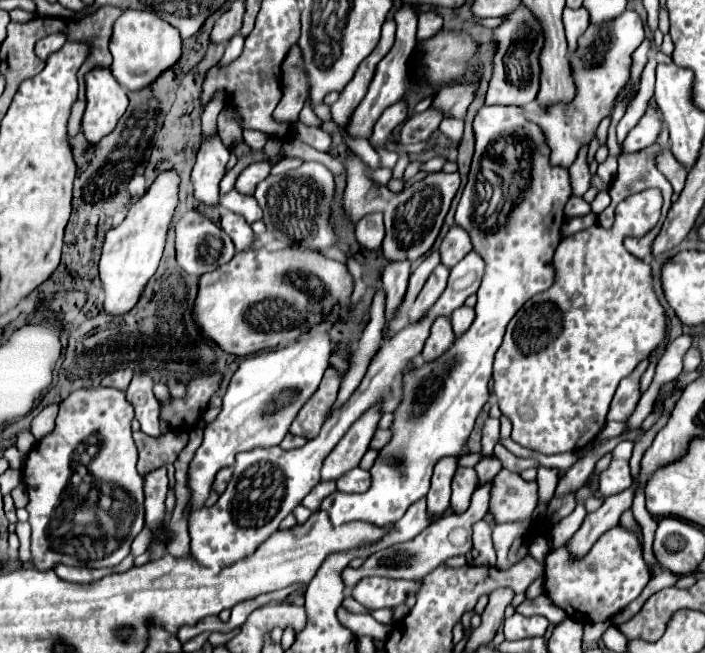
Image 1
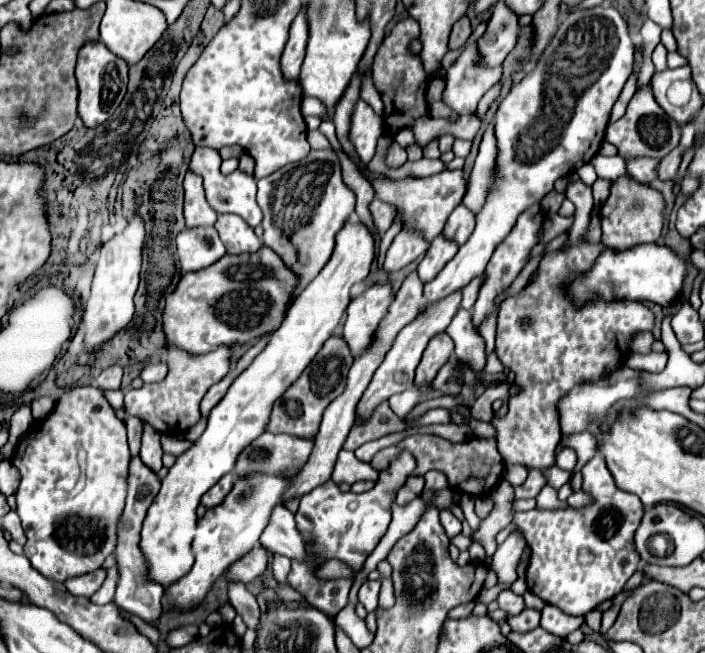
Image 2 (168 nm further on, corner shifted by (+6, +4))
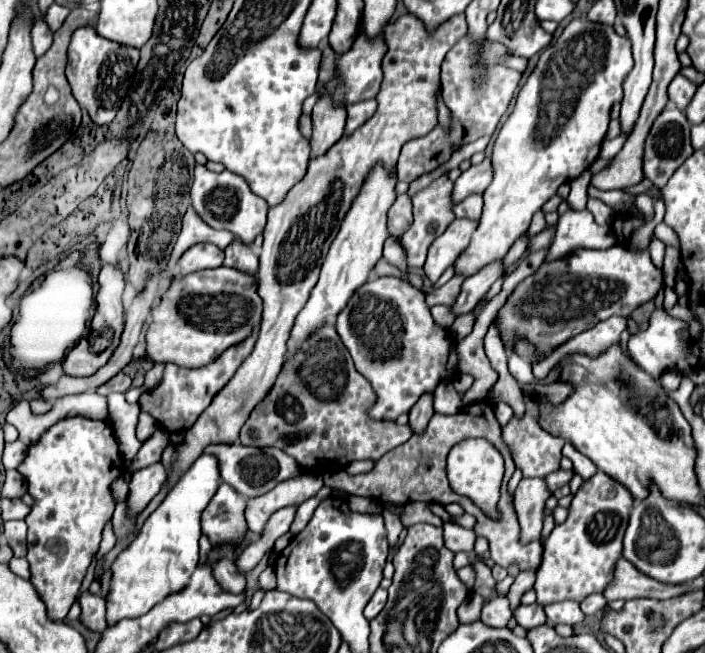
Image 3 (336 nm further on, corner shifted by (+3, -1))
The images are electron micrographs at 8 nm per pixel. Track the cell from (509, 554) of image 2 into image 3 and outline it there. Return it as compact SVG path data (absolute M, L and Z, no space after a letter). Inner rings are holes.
M523 478L515 490L515 510L521 524L521 540L539 540L543 518L545 518L545 502L551 496L543 478Z

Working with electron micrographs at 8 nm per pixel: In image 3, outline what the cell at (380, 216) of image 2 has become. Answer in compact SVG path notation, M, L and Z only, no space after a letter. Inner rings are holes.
M399 194L395 204L389 210L389 234L393 238L399 238L407 232L407 228L411 226L413 214L411 214L411 198L409 194Z

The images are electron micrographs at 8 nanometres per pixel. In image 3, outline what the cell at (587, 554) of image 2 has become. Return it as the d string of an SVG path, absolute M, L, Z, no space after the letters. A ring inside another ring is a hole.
M597 472L585 480L579 492L573 496L569 516L563 524L555 526L543 546L543 562L537 570L537 602L547 606L561 600L581 602L589 594L603 592L607 580L611 580L611 568L619 560L623 550L623 532L633 508L633 496L611 480L605 472Z

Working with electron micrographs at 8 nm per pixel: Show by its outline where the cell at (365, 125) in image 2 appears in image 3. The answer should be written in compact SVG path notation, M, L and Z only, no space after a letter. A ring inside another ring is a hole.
M365 100L365 102L359 102L359 104L351 104L347 108L347 128L345 128L345 134L351 134L355 128L359 128L359 124L369 120L375 114L375 108L377 108L375 100Z

